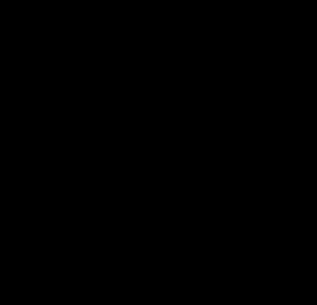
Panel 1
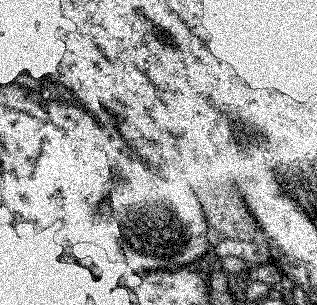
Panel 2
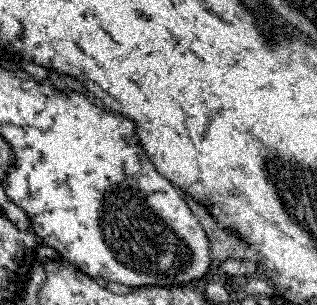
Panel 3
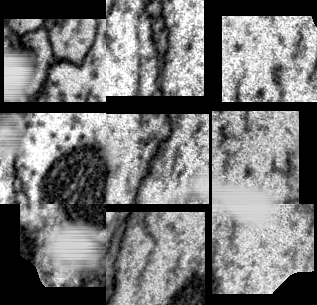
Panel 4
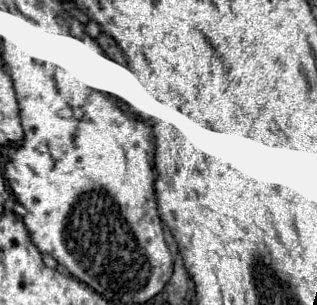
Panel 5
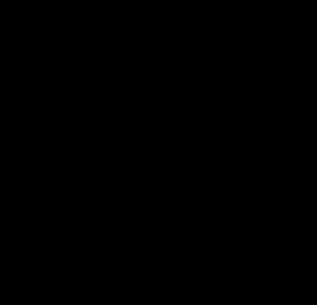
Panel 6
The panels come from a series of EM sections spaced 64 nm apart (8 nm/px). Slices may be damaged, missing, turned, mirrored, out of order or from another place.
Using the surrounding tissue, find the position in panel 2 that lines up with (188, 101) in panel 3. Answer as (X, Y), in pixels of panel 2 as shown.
(174, 92)

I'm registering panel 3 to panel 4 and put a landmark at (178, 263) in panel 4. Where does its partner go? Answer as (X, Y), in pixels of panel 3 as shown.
(259, 183)

